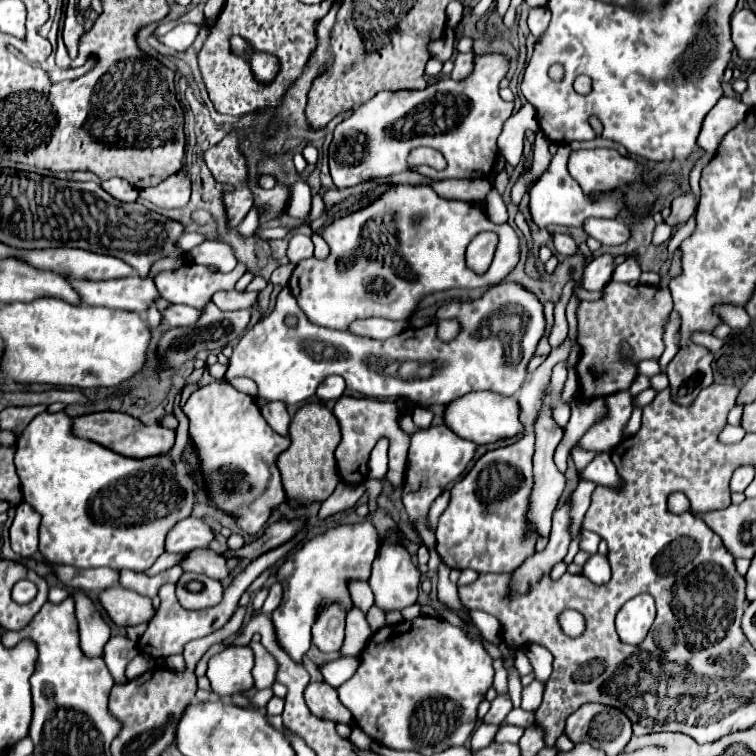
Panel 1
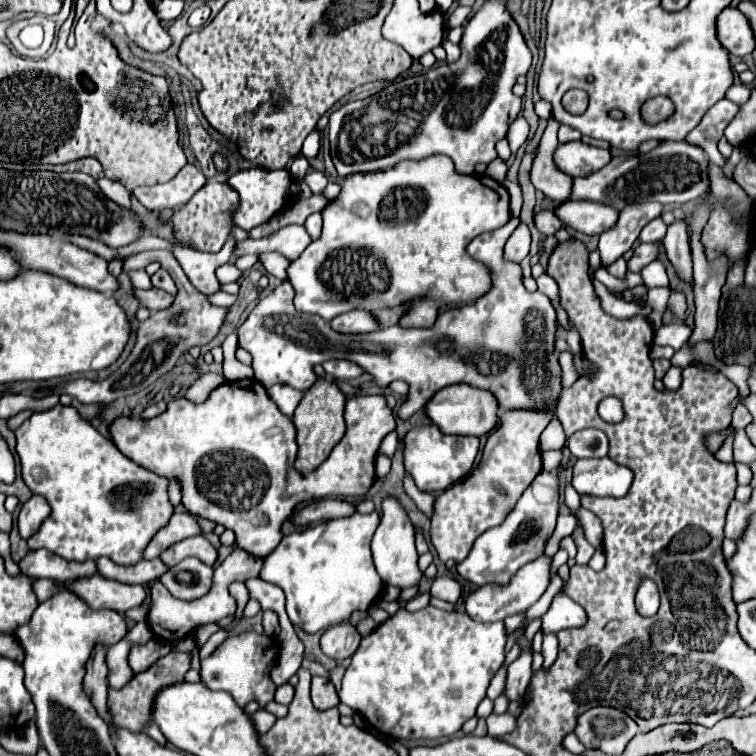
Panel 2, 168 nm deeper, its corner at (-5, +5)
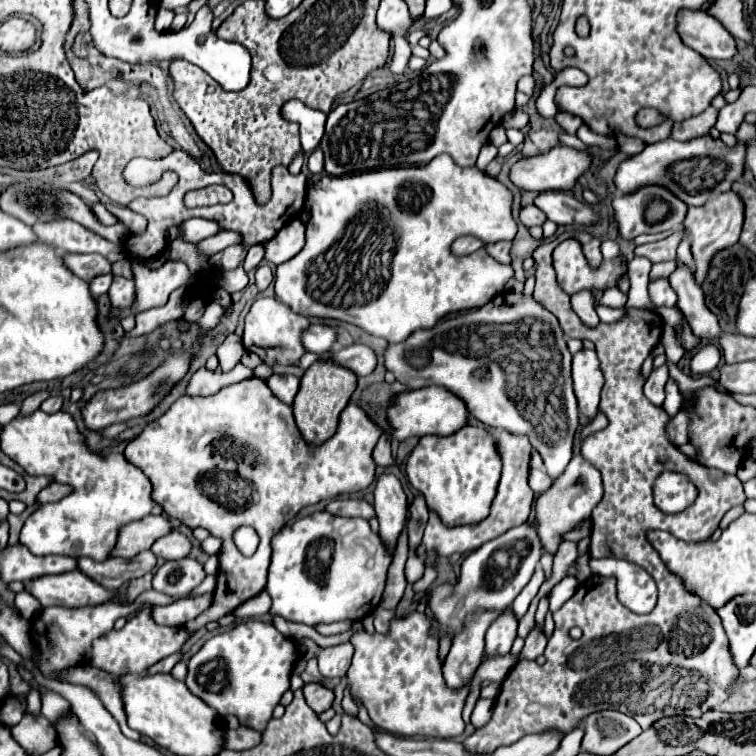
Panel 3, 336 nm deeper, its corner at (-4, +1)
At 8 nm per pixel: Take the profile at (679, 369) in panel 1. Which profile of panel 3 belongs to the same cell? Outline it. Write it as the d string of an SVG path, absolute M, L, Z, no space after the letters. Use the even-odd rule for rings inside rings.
M734 192L714 196L704 206L688 208L688 214L684 218L684 228L692 238L690 248L692 248L692 256L694 256L694 264L696 264L696 282L700 286L704 284L704 280L708 276L712 258L718 252L722 252L738 242L738 236L742 230L742 220L744 220L744 206L742 206L742 200Z

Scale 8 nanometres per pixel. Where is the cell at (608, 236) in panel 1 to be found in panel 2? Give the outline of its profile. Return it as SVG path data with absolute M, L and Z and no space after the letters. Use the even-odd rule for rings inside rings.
M567 200L555 206L555 214L565 226L583 234L601 234L609 230L619 216L615 208L609 208L607 204L593 204L587 200Z

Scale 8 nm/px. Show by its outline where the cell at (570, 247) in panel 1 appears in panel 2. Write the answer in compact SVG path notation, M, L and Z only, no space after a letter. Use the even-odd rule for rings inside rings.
M537 210L535 216L533 216L533 220L535 220L537 230L541 230L547 236L553 236L563 226L553 210Z

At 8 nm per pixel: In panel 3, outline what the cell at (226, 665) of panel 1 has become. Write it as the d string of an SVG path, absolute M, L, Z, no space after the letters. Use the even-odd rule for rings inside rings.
M260 620L240 622L230 632L212 636L200 648L200 652L190 658L186 686L192 690L192 694L200 696L202 700L206 700L206 704L216 708L216 712L222 712L222 716L234 714L240 720L240 724L262 732L266 728L268 720L272 718L272 712L278 706L282 694L290 688L290 672L292 672L296 658L298 658L298 650L294 646L294 642L288 640L286 636L282 636L272 624L266 624Z

